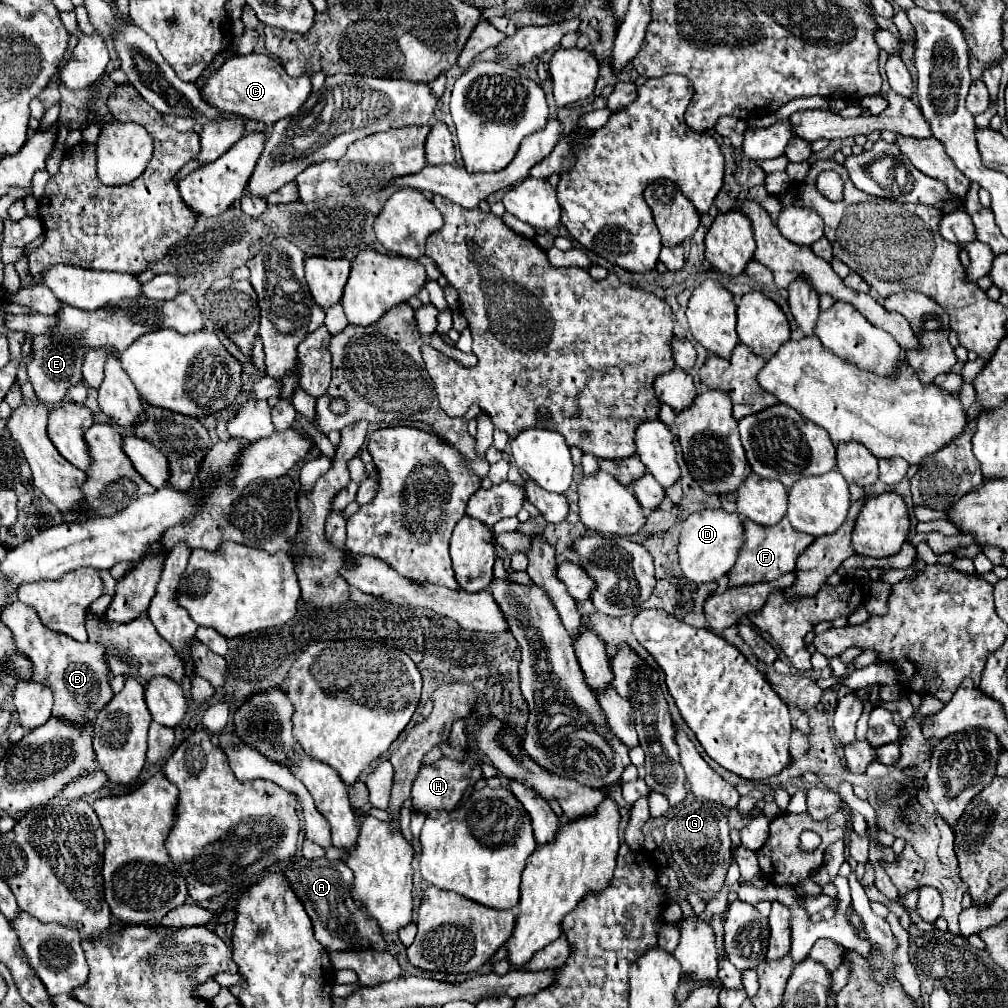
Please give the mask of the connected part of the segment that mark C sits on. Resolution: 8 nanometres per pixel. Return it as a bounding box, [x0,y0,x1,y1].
[199,53,311,125]

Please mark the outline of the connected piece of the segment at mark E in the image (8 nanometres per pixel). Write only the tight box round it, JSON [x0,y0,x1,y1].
[27,293,203,405]

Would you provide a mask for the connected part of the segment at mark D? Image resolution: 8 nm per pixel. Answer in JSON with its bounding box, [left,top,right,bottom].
[679,509,745,583]

